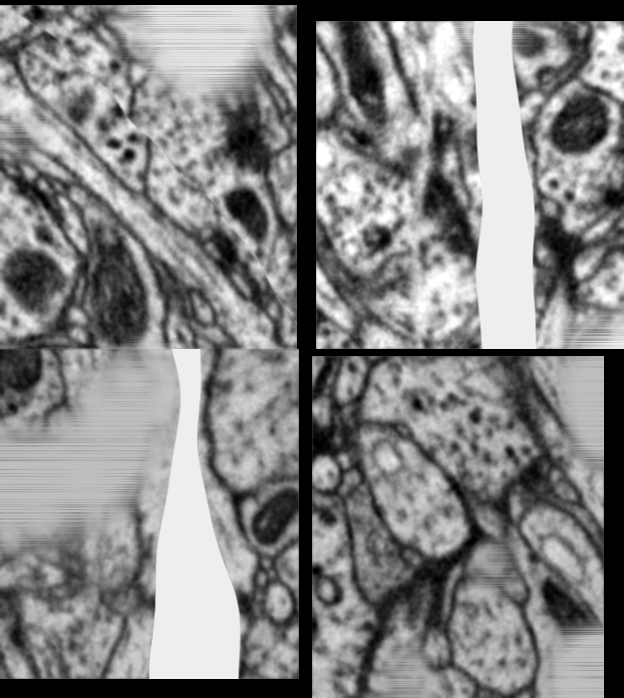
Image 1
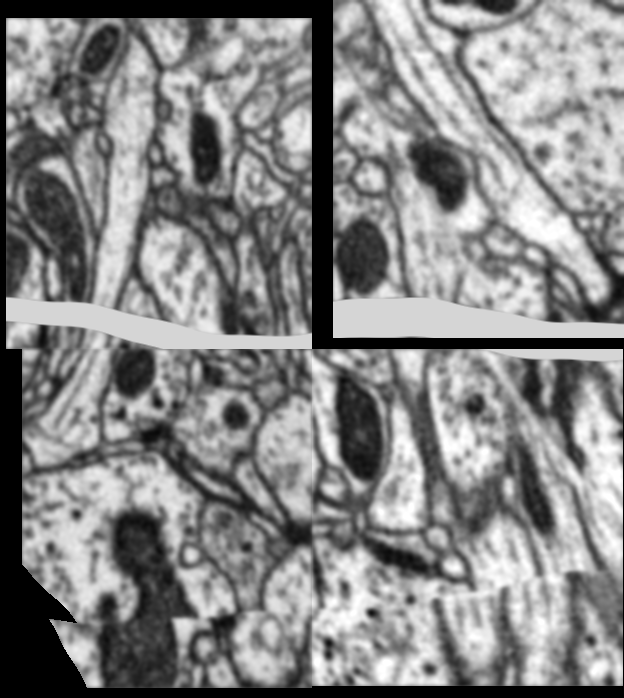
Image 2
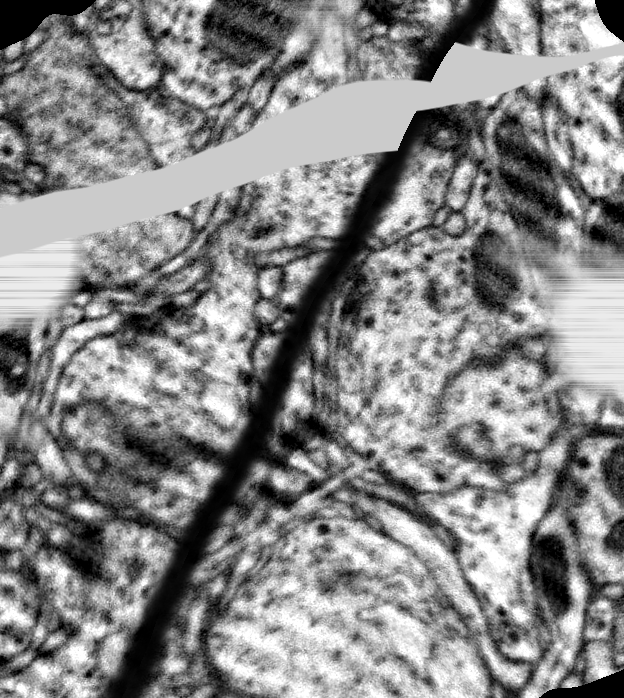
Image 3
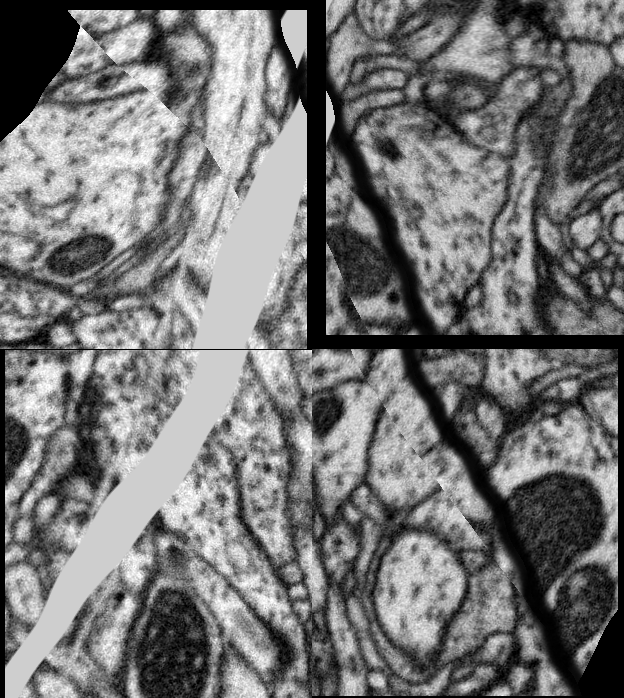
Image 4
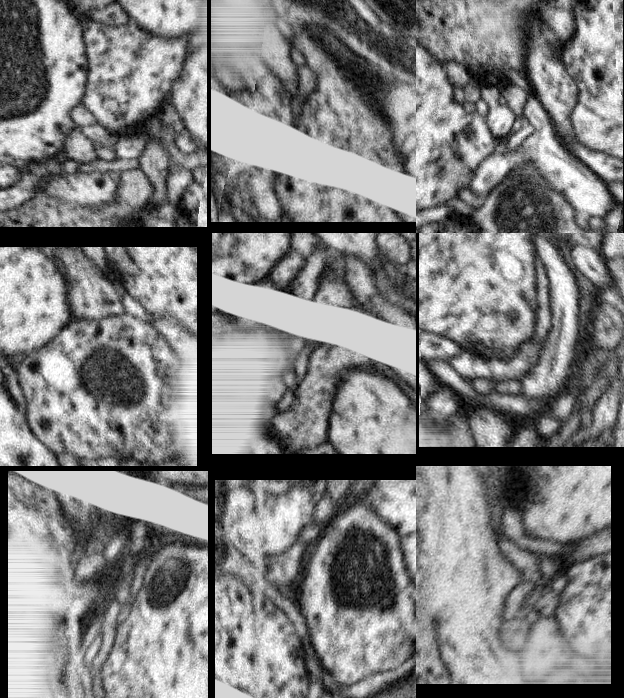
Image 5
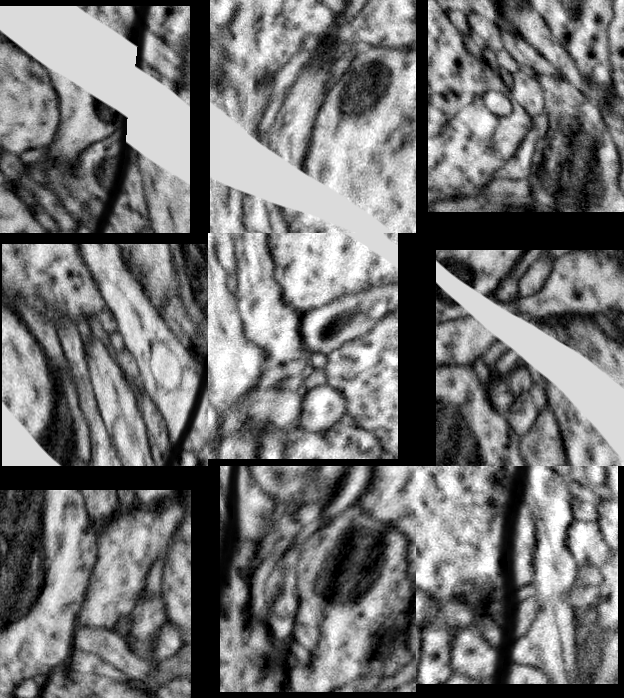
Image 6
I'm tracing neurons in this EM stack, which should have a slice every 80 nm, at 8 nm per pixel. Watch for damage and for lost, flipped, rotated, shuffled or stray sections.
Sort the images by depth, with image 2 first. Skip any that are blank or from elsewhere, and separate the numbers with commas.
2, 1, 6, 4, 5, 3

